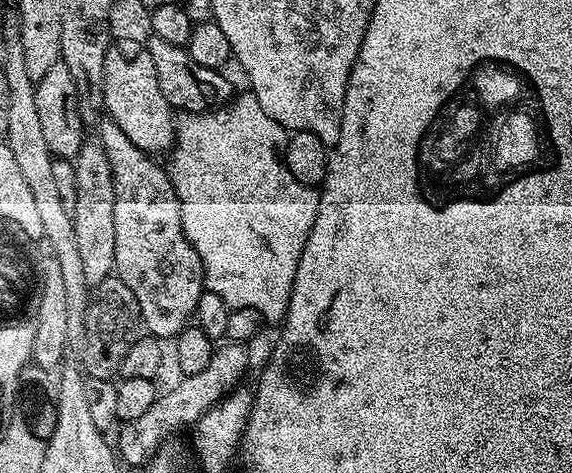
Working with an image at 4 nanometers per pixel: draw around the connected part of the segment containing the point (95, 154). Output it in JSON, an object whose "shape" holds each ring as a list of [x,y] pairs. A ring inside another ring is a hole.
{"shape":[[[86,139],[71,160],[75,170],[75,206],[73,225],[79,258],[83,260],[83,278],[92,286],[103,282],[113,272],[115,258],[115,198],[113,175],[100,139]]]}

